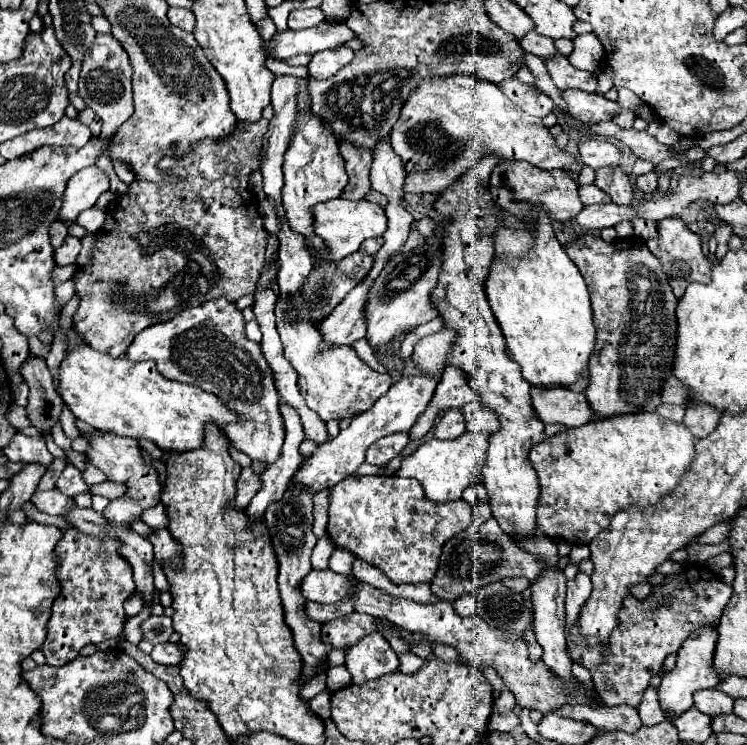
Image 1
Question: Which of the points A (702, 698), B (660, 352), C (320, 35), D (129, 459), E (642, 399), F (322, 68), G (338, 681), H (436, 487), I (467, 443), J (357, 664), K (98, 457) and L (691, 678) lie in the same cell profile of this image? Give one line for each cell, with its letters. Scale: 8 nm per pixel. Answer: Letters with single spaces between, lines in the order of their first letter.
A
B E
C
D K
F
G
H I
J
L

